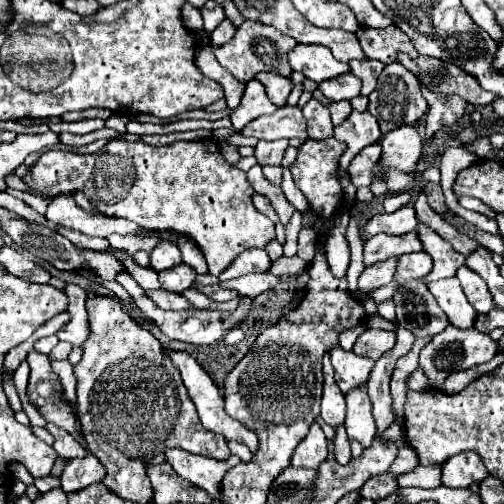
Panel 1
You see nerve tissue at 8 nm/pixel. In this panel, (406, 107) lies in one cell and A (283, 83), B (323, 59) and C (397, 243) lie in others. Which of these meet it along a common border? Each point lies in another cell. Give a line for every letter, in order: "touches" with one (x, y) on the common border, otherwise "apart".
A: apart
B: apart
C: apart

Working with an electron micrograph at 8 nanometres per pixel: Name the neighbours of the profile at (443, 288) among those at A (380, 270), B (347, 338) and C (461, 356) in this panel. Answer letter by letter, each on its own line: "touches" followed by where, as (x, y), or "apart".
A: apart
B: apart
C: touches (460, 327)

